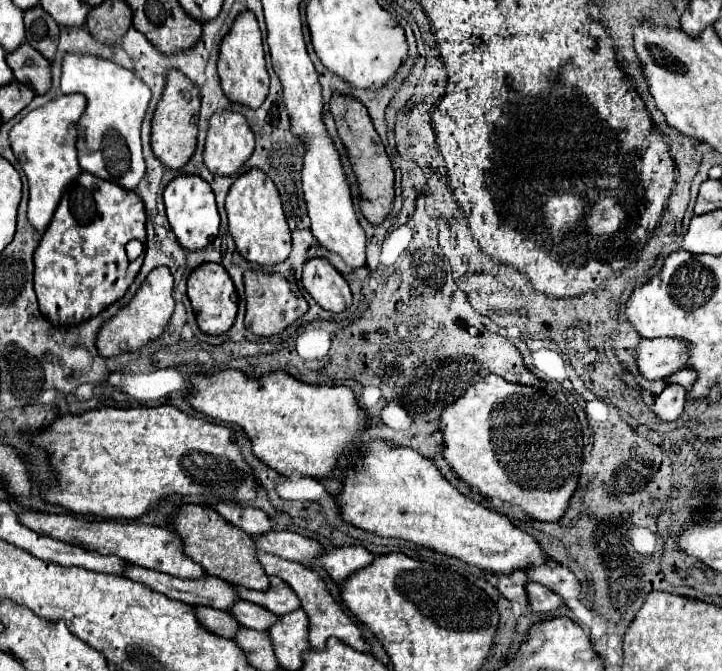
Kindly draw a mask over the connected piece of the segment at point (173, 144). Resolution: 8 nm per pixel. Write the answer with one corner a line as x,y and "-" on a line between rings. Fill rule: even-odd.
170,71
166,77
166,89
158,101
152,121
152,149
158,161
174,171
180,171
196,151
196,133
198,133
198,109
200,93
198,87
178,71

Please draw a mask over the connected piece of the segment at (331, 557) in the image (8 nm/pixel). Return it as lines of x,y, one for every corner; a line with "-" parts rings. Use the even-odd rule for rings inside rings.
360,545
340,547
336,551
328,549
322,555
322,559
320,559
322,567
328,571
328,575
338,585
342,585
352,573
356,573
356,571
372,565
372,561
374,561
374,555
368,549
360,547

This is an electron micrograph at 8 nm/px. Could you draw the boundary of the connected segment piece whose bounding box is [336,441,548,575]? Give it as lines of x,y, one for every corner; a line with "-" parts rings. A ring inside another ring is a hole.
372,441
370,445
366,445
362,457
356,461
356,467
348,469
344,489
336,497
336,501
342,507
344,521
360,529
366,529
380,537
398,537
404,541
412,541
448,557
456,557
466,565
472,565
486,573
512,575
518,569
536,567
546,563
548,559
548,555
532,535
512,525
506,515
490,511
470,497
462,495
450,481
440,475
438,467
430,459
408,447
394,447
386,441

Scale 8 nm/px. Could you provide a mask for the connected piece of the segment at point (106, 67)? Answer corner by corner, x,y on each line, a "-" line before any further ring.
68,53
62,63
62,93
80,93
88,105
78,121
78,163
94,177
134,191
146,175
140,127
150,103
150,89
132,71
92,55

